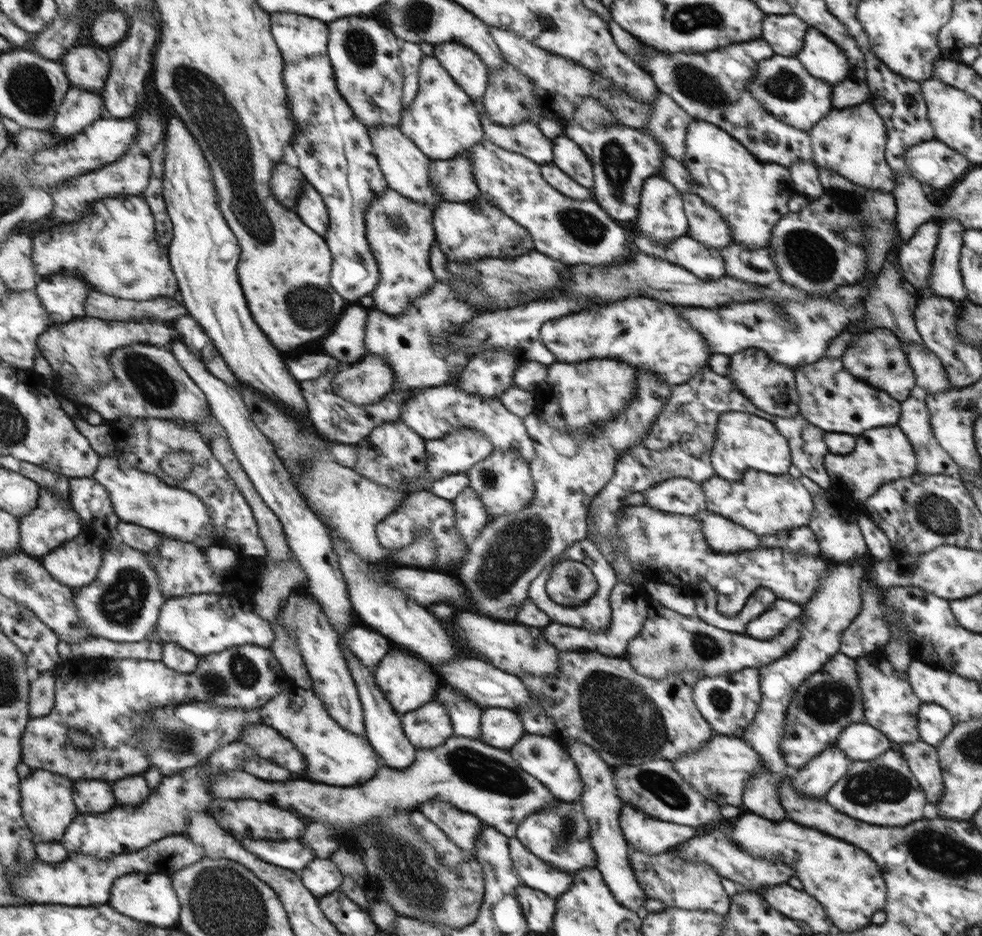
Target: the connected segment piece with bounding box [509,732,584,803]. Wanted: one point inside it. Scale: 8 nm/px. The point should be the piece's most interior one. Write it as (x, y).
(545, 759)

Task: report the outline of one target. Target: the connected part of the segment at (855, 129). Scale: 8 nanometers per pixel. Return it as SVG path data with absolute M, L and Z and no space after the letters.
M868 100L843 109L834 108L820 123L812 127L809 132L814 148L814 164L817 164L820 170L832 169L834 172L851 180L855 185L860 185L867 189L880 189L889 193L893 191L895 175L890 165L886 162L885 157L885 146L888 139L887 128L882 117L876 112L876 109Z

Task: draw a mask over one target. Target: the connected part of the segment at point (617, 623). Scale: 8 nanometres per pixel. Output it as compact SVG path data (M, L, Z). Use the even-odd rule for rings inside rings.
M617 584L611 592L610 602L613 614L611 615L611 624L603 630L590 630L589 628L576 628L560 623L551 622L543 628L545 636L550 644L563 651L596 651L604 656L624 657L628 644L636 635L644 630L645 620L648 618L650 604L646 600L646 591L644 589L634 588L632 584Z

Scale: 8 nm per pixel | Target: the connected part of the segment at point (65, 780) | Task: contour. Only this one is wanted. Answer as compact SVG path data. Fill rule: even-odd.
M38 769L23 781L25 819L34 831L34 842L63 842L69 826L82 814L75 800L76 780L46 769Z

